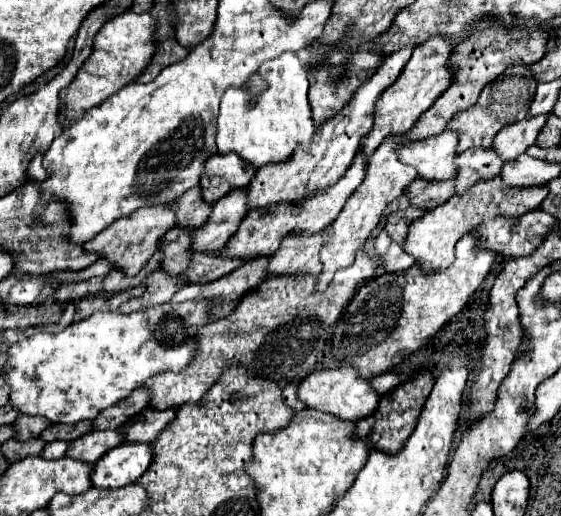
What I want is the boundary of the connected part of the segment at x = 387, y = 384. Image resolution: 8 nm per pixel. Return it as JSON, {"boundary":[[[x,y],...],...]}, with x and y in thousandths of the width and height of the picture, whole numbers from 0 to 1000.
{"boundary":[[[679,725],[679,729],[668,729],[665,736],[661,736],[661,748],[672,756],[672,764],[693,764],[704,748],[708,748],[711,740],[708,740],[708,729],[704,725]]]}

